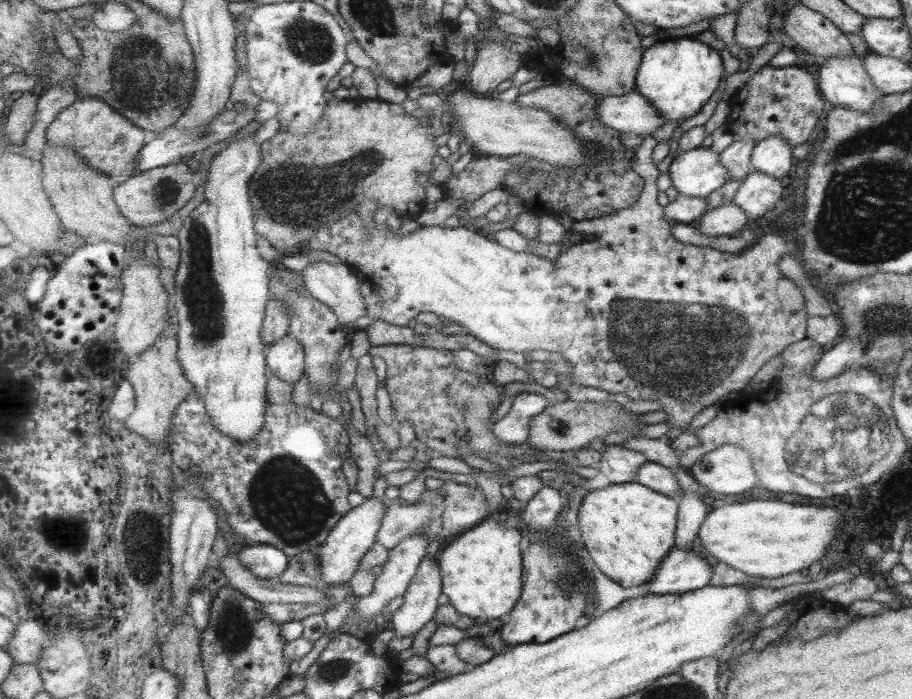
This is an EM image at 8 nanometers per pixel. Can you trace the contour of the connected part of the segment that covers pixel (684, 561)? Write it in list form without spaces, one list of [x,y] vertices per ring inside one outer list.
[[[673,548],[661,561],[660,567],[656,569],[654,577],[645,585],[648,588],[646,594],[673,595],[683,594],[689,591],[696,591],[703,588],[711,578],[711,566],[707,564],[704,557],[699,557],[692,549]]]

